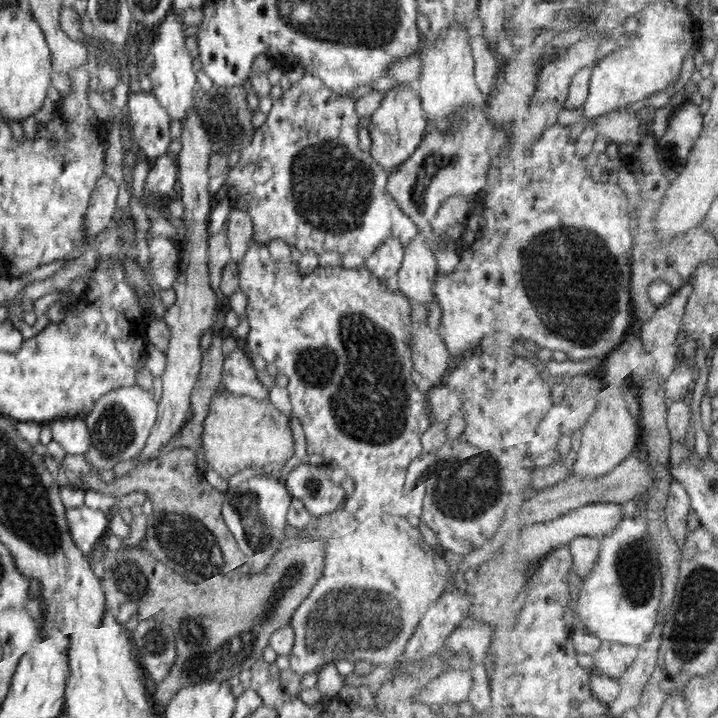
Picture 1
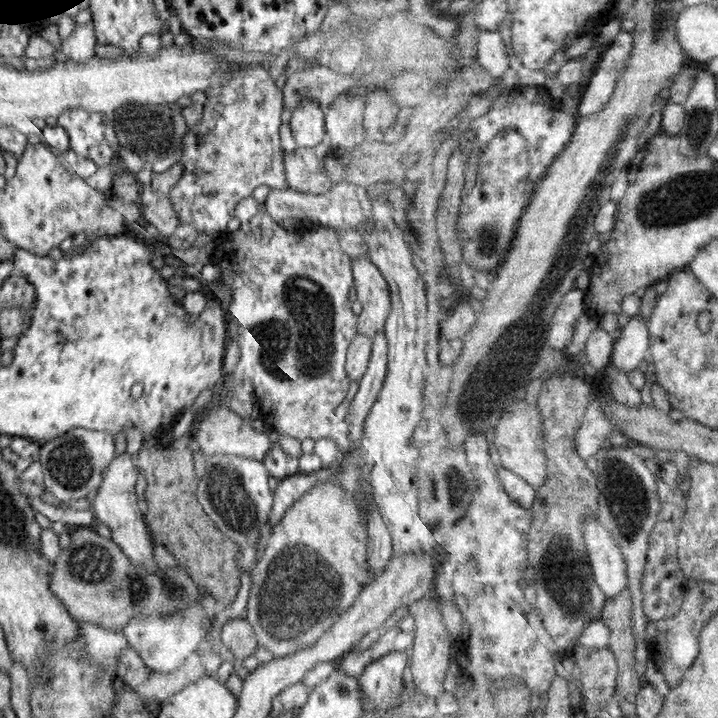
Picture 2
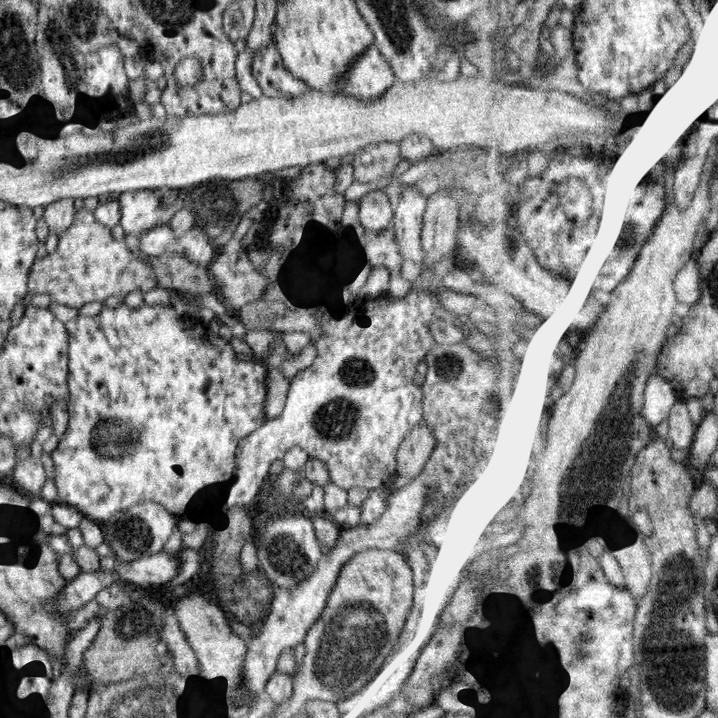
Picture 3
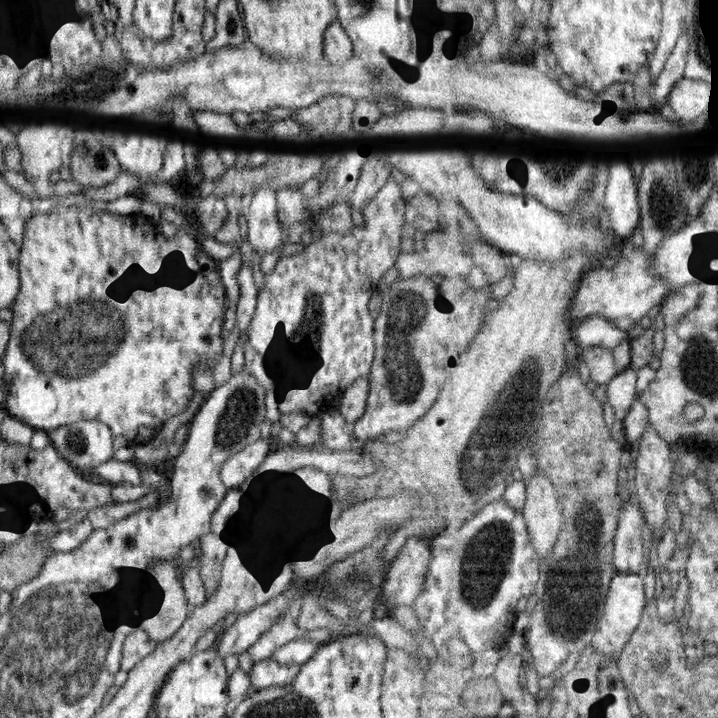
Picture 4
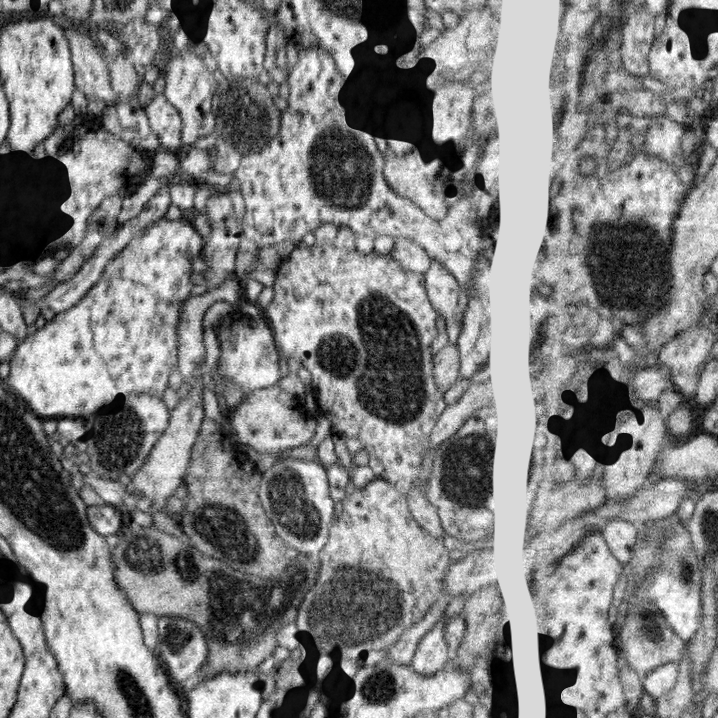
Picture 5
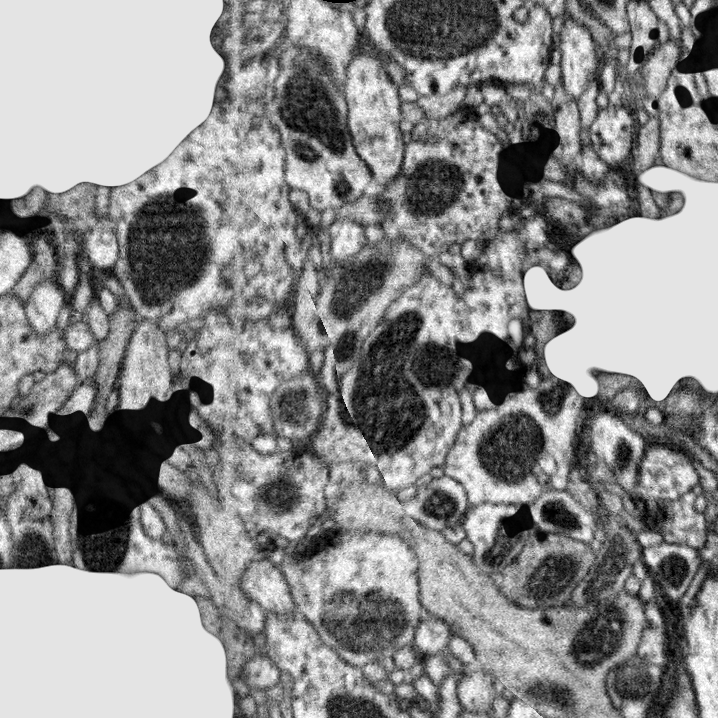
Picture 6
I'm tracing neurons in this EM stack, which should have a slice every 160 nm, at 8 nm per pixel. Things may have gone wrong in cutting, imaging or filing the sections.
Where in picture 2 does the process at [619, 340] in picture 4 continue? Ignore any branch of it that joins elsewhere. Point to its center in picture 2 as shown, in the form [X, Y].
[573, 309]

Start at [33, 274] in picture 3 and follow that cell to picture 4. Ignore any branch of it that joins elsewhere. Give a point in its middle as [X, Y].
[46, 144]

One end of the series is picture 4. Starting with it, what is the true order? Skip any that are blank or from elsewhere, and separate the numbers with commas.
4, 3, 2, 5, 1, 6

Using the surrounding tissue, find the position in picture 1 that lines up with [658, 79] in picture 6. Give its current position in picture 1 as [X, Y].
[92, 58]

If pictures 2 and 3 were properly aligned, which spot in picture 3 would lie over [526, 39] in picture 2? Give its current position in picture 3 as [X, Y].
[584, 95]

